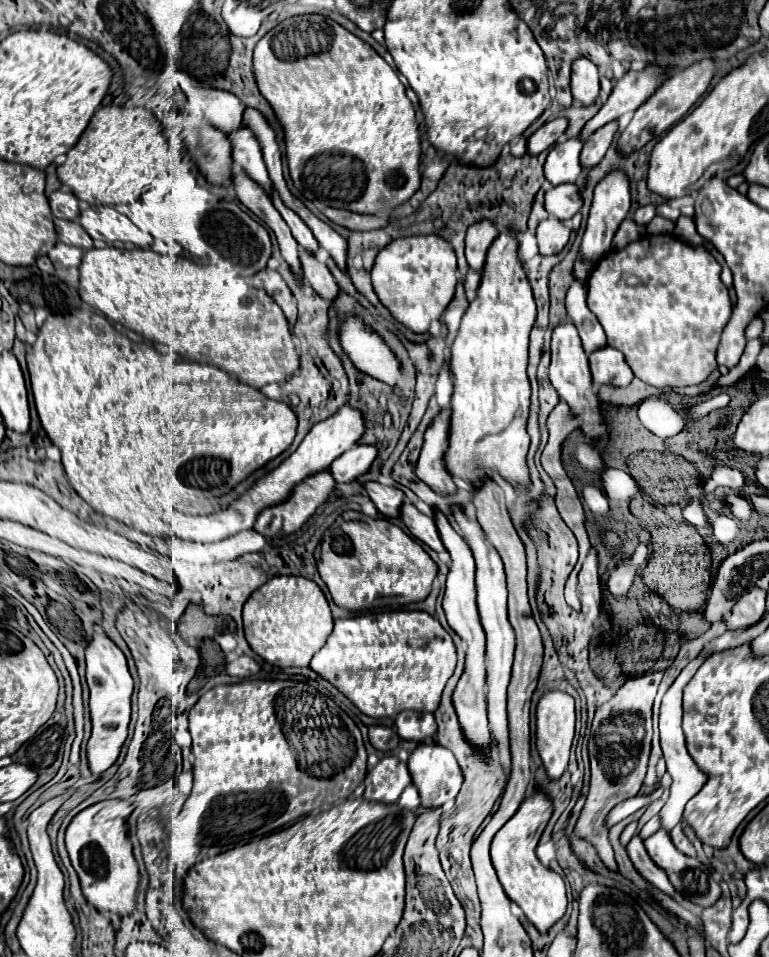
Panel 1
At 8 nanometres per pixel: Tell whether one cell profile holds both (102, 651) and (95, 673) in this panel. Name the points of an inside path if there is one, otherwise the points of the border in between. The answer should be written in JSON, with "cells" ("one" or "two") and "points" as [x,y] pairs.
{"cells":"one","points":[[95,660]]}

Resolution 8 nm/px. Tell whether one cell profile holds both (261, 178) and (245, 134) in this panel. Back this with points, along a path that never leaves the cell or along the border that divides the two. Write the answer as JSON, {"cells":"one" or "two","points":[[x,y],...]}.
{"cells":"one","points":[[254,162],[245,144]]}

